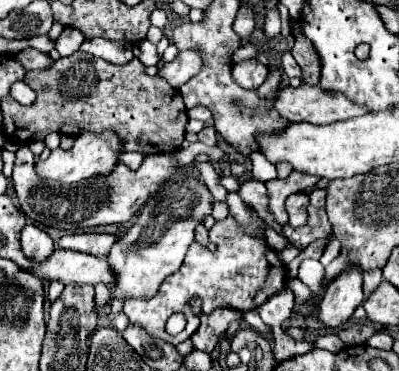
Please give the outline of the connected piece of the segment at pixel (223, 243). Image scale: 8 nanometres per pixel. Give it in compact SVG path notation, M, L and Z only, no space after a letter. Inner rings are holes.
M228 215L226 219L216 221L208 235L210 241L218 245L216 251L210 251L206 245L194 241L184 257L182 267L174 275L164 279L154 299L130 299L130 303L124 303L124 313L128 315L130 323L142 327L156 339L176 345L180 341L186 341L200 325L200 317L196 317L186 305L192 295L198 295L202 299L202 313L212 313L222 307L246 313L258 309L262 303L266 303L270 297L286 287L286 265L282 263L280 255L268 247L266 229L260 229L260 233L252 237L242 231L232 215ZM174 313L186 315L186 327L178 335L168 335L164 331L164 325Z

